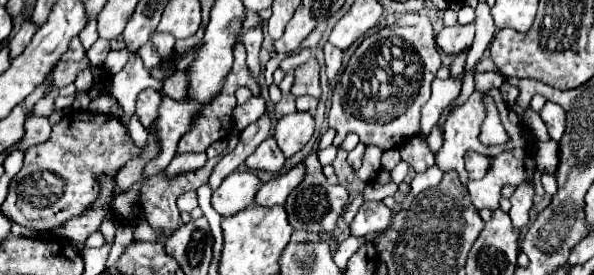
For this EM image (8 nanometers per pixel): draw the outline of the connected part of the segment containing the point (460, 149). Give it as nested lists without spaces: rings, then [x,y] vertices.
[[[473,93],[471,99],[467,101],[467,103],[471,103],[469,107],[459,107],[459,109],[455,109],[455,111],[449,113],[447,123],[445,123],[445,141],[443,141],[443,147],[435,153],[435,165],[437,165],[443,173],[457,171],[459,181],[461,181],[463,185],[467,185],[467,181],[469,181],[469,177],[467,177],[469,173],[467,173],[467,169],[465,169],[465,165],[463,165],[463,155],[465,155],[467,151],[477,151],[477,153],[481,153],[481,155],[485,155],[485,157],[497,157],[501,151],[507,151],[507,149],[515,149],[515,147],[527,149],[527,139],[525,139],[525,135],[523,135],[523,127],[519,127],[519,125],[515,125],[515,123],[513,123],[513,137],[511,137],[511,141],[509,141],[505,147],[483,147],[483,145],[479,143],[479,127],[481,127],[481,119],[483,119],[483,113],[485,113],[481,99],[483,99],[483,93]]]

